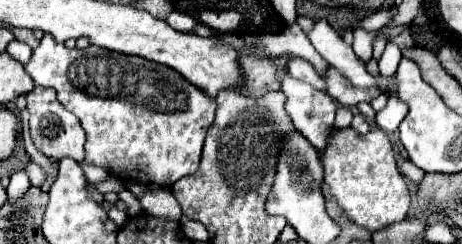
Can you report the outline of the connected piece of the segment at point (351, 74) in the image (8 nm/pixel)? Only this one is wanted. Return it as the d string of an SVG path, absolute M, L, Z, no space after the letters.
M317 20L313 24L313 28L307 34L309 42L315 46L315 50L337 70L341 70L353 86L377 86L381 90L389 90L391 82L387 78L373 78L363 62L355 56L353 48L349 44L345 44L345 40L337 34L337 30L333 30L329 26L327 20Z

